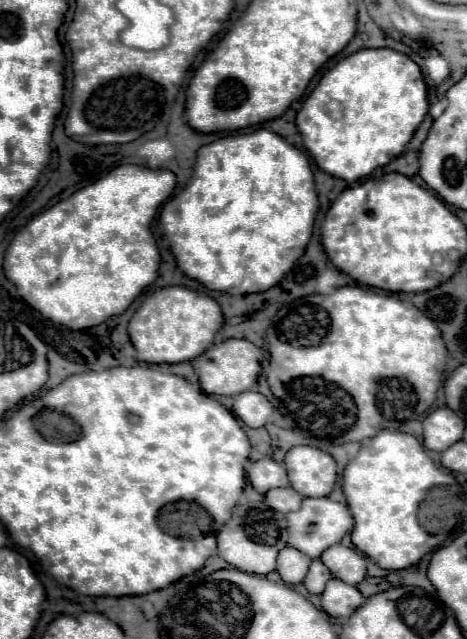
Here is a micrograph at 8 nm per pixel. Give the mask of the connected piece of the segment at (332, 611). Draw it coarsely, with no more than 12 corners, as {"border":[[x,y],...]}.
{"border":[[341,579],[325,587],[325,613],[349,617],[365,603],[357,587]]}

